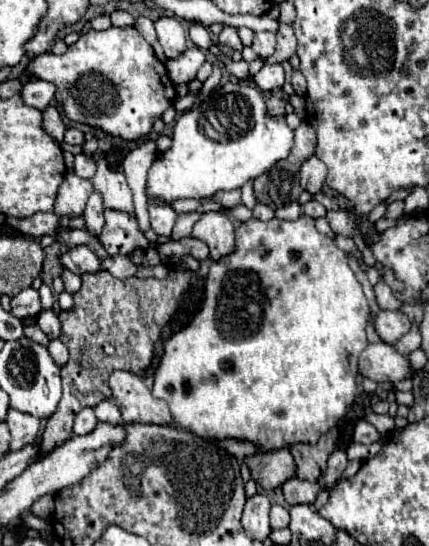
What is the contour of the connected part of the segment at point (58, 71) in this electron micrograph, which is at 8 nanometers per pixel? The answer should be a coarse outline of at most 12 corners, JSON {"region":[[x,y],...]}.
{"region":[[136,28],[90,30],[28,72],[70,120],[148,136],[176,100]]}

